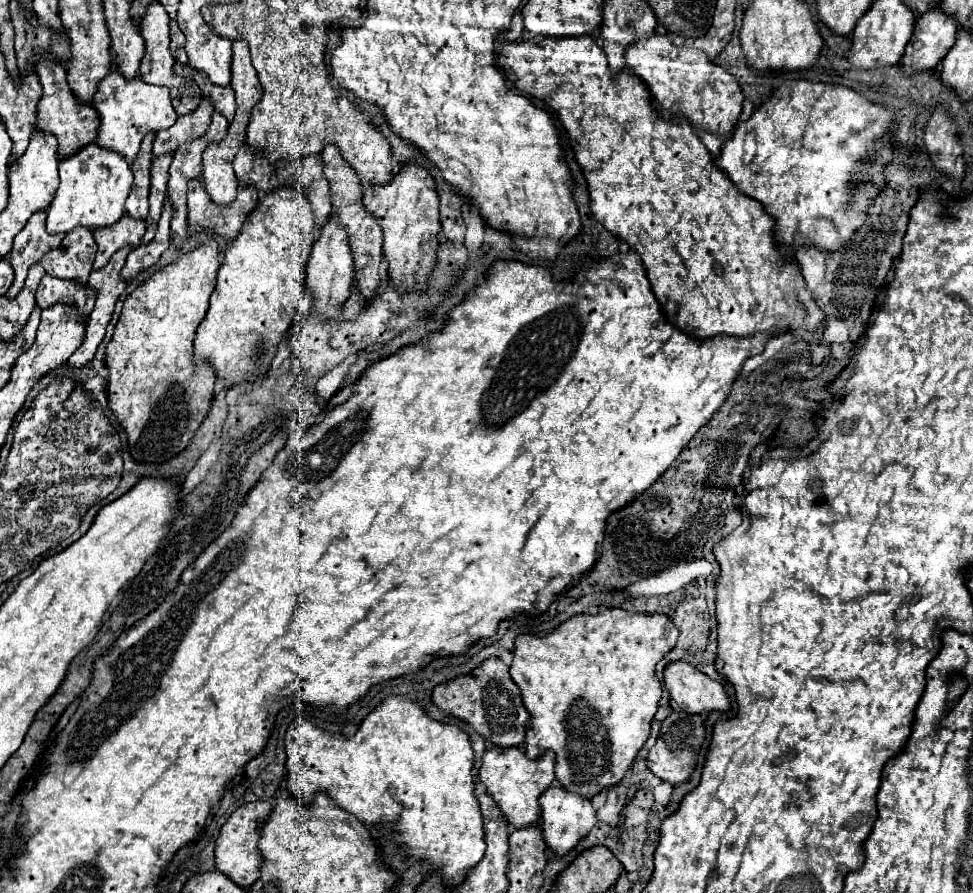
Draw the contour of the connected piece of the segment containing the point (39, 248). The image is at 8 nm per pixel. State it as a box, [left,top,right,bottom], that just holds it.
[8,211,62,297]

